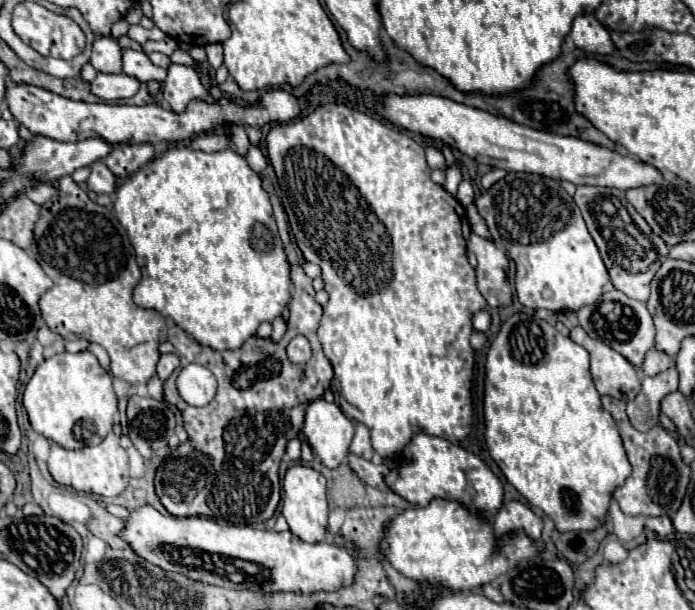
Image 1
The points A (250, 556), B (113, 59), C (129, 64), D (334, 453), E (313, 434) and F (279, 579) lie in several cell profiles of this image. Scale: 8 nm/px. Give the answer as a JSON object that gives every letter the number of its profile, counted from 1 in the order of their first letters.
{"A":1,"B":2,"C":3,"D":4,"E":4,"F":1}

